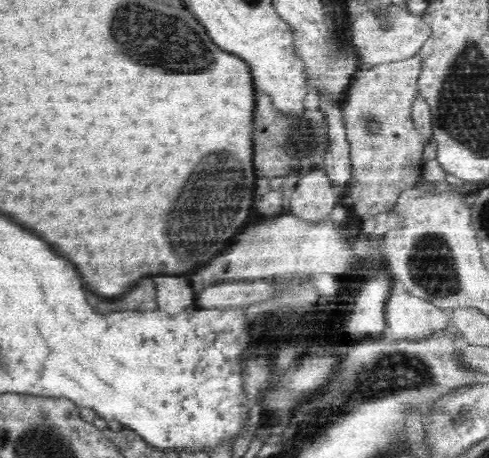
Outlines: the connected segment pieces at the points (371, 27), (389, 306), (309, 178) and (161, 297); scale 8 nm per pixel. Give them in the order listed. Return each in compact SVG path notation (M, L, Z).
M392 7L388 12L390 28L382 28L381 20L366 9L360 16L352 18L352 47L356 49L355 55L359 57L359 64L363 68L370 68L379 64L406 60L424 47L430 39L431 29L422 17L411 14L406 7Z
M403 290L392 293L386 302L387 329L385 334L392 340L426 339L438 330L449 330L452 326L450 312L442 310L424 299L412 296Z
M322 167L301 176L294 189L288 191L288 212L304 222L316 222L330 216L330 210L340 199Z
M154 276L158 309L174 316L194 304L195 296L191 285L182 276Z

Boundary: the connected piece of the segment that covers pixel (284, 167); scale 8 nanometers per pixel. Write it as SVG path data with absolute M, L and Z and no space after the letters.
M256 90L255 92L255 112L253 116L253 125L255 131L253 132L252 140L255 142L254 156L253 156L253 167L255 168L255 173L257 176L264 178L274 178L274 176L282 176L286 174L288 170L292 168L308 168L314 158L320 160L322 154L326 154L326 148L330 146L326 138L326 123L323 119L323 114L321 112L314 112L314 110L308 110L308 112L302 112L302 116L298 118L282 118L278 114L279 109L275 108L272 104L271 96L267 93Z

